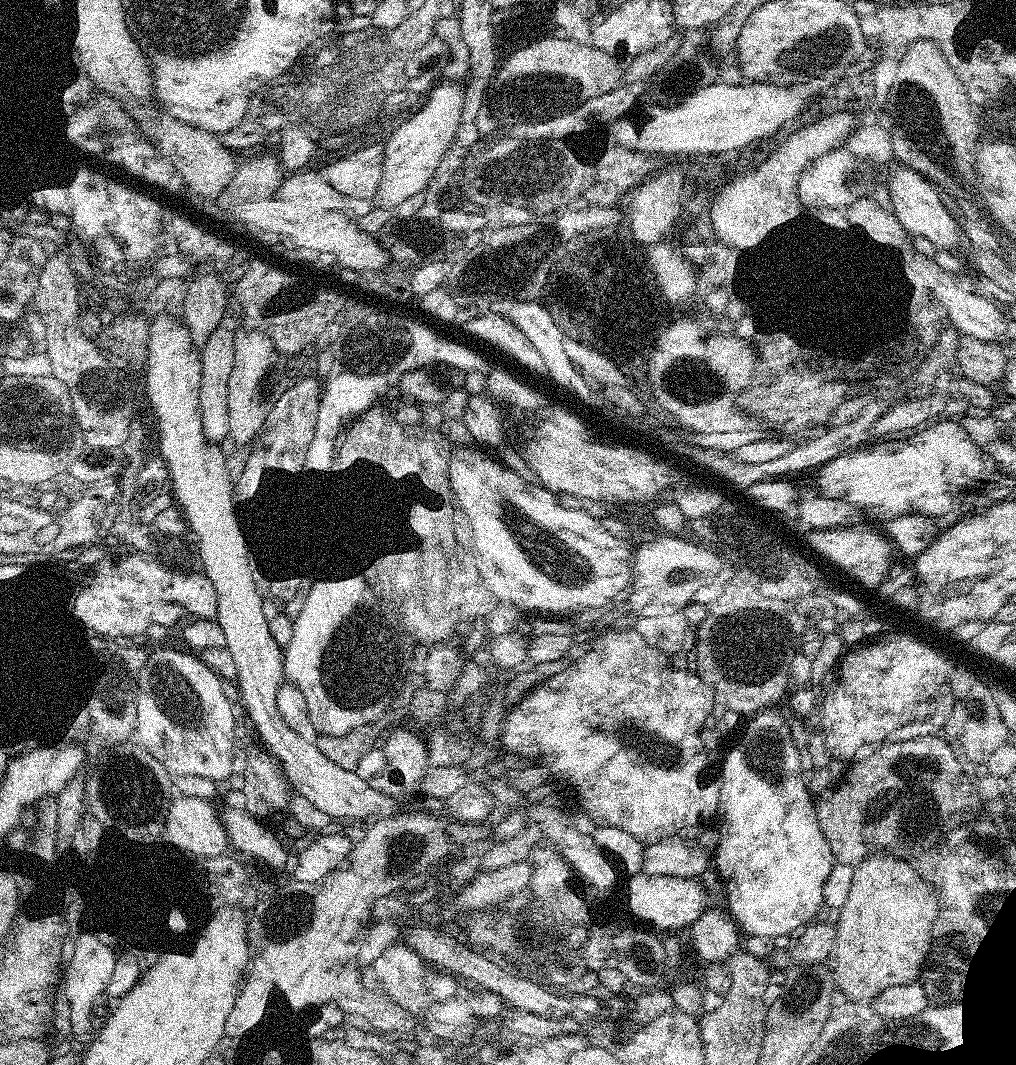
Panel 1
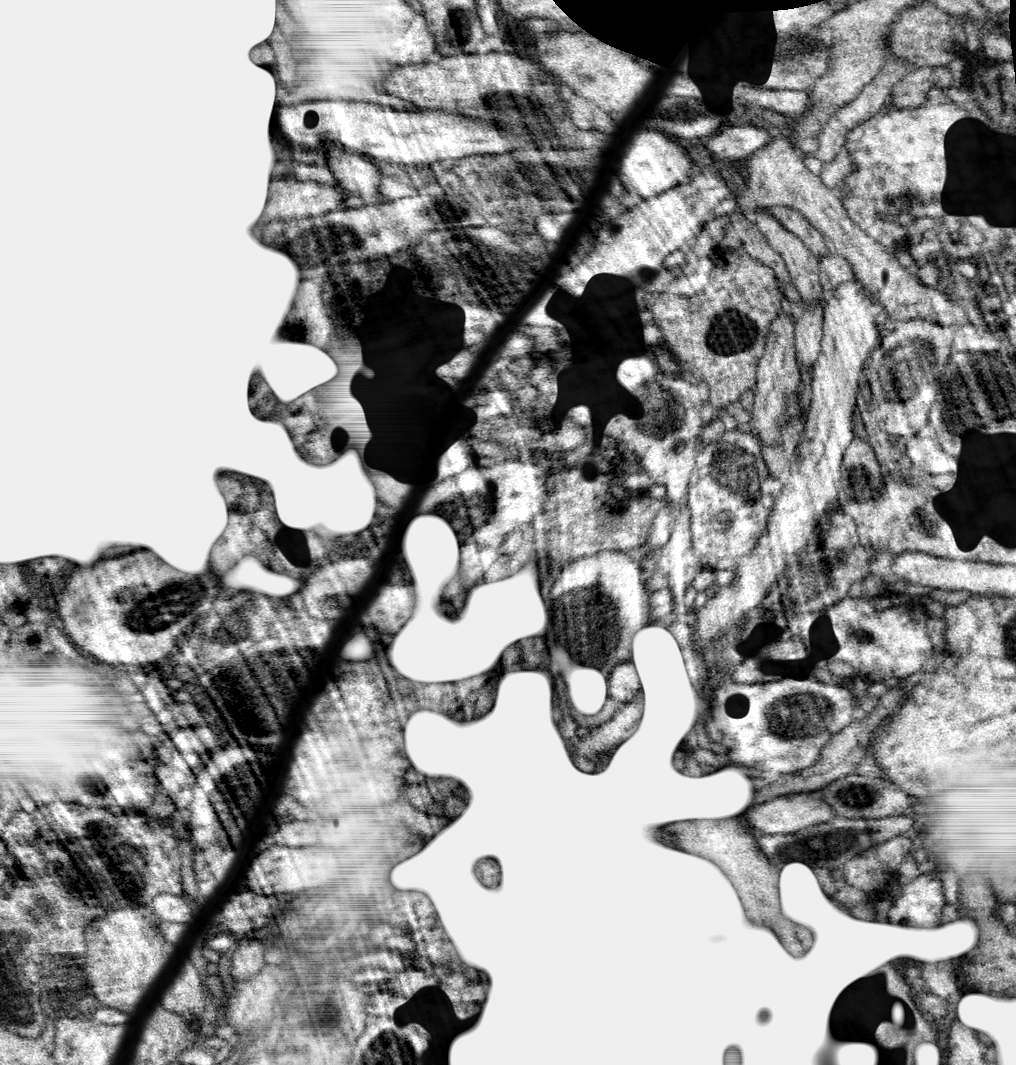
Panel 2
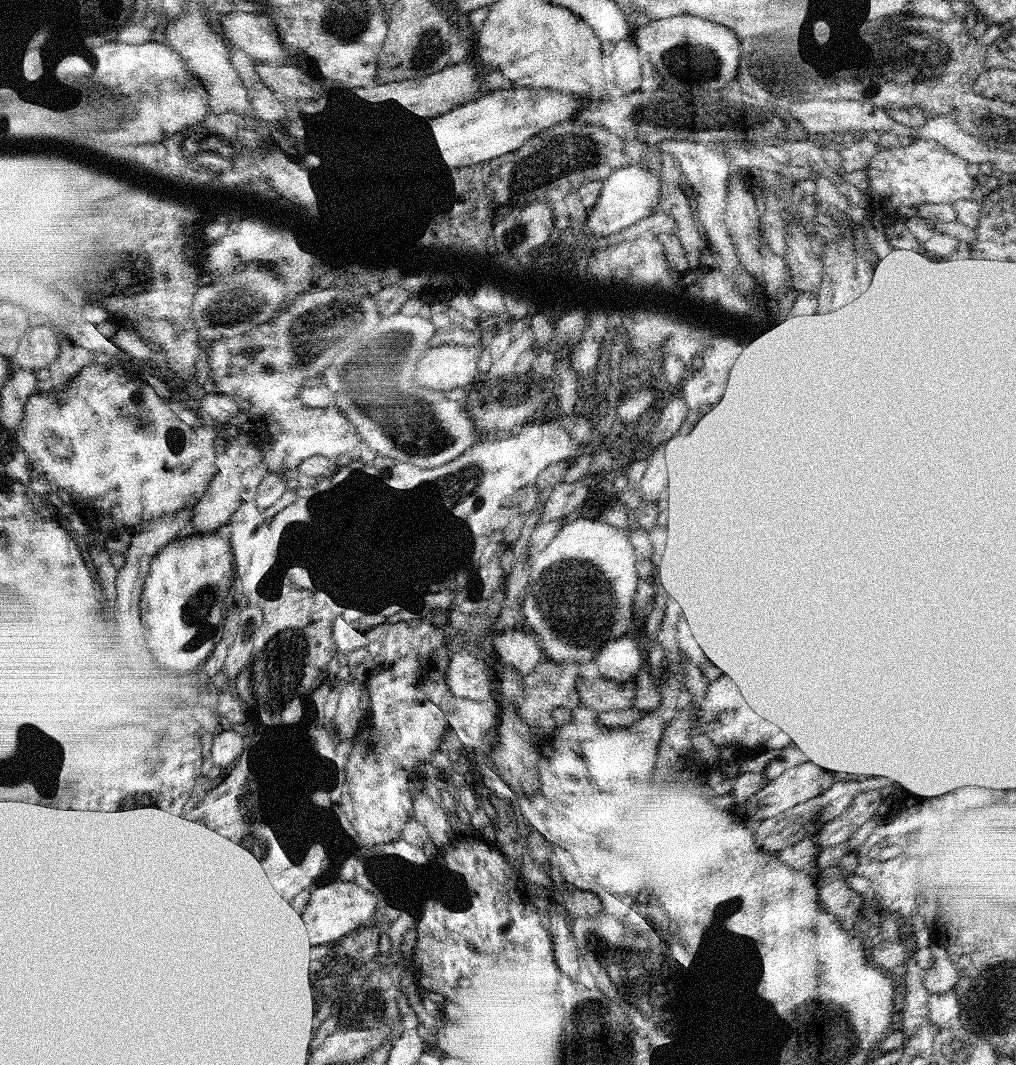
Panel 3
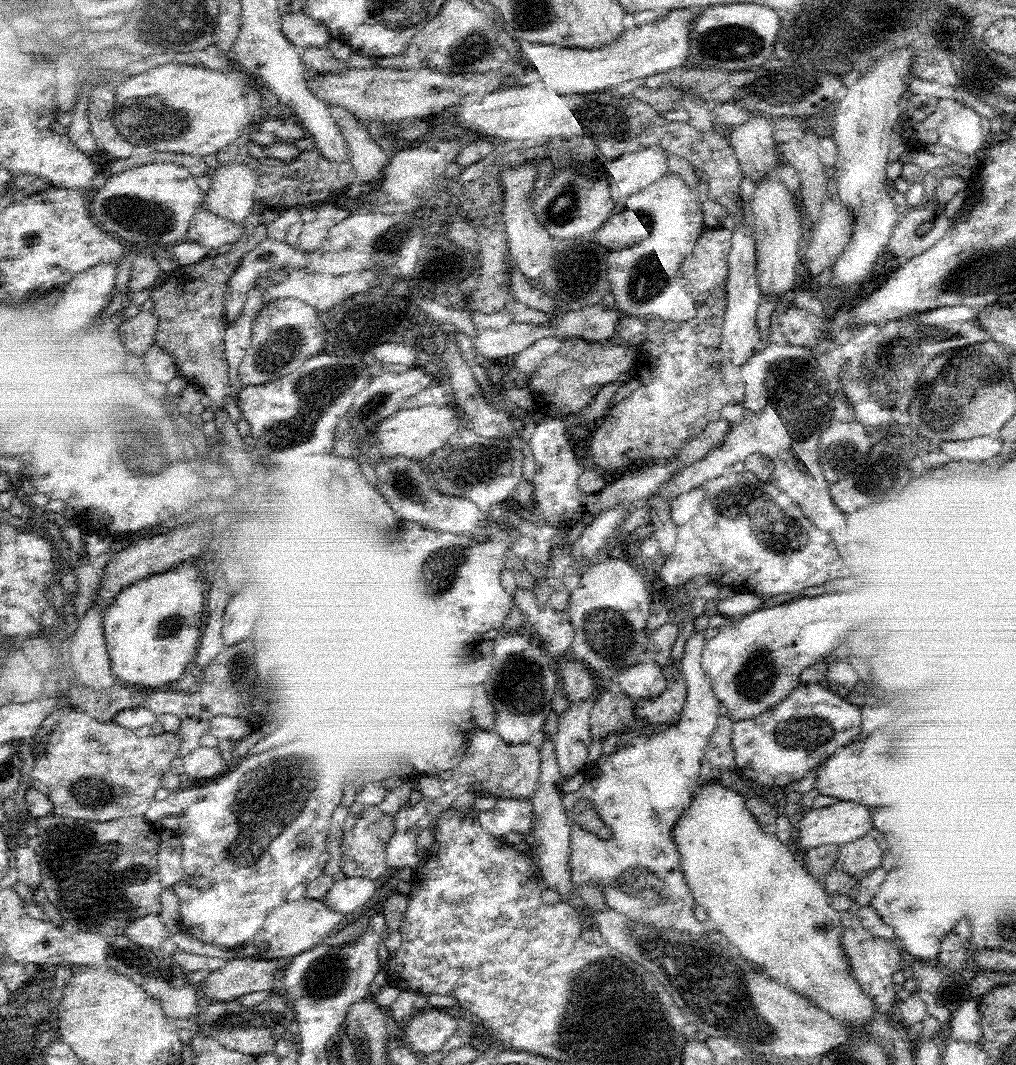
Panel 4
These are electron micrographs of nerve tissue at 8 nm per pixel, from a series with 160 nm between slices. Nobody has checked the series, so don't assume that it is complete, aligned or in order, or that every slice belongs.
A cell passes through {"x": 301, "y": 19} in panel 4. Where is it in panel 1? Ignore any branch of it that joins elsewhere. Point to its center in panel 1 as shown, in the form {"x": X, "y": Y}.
{"x": 702, "y": 4}

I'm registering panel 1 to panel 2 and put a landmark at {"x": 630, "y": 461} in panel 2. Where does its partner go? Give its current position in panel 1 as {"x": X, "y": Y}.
{"x": 381, "y": 401}

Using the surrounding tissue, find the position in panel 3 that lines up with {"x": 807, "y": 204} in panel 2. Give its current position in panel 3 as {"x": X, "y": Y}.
{"x": 792, "y": 222}

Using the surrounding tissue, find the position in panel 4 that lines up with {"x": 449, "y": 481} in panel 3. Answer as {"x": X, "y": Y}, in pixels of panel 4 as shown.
{"x": 460, "y": 538}

